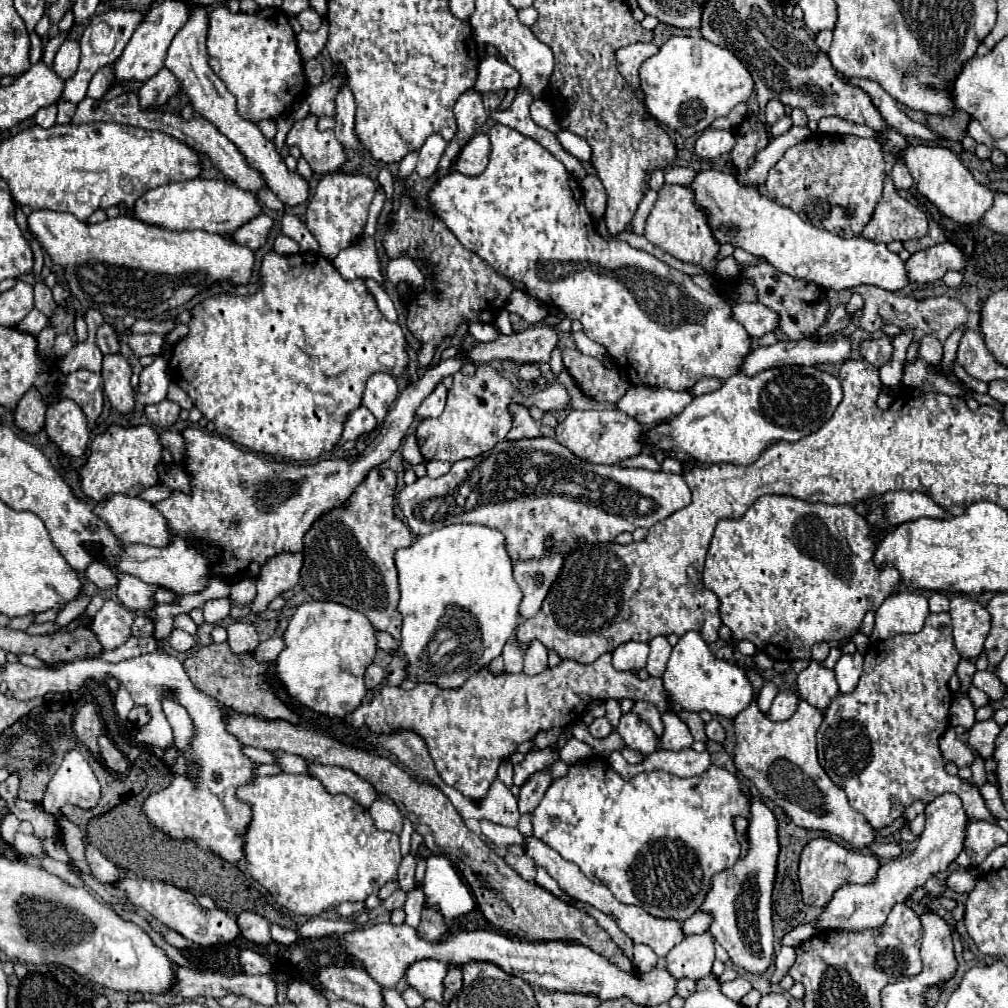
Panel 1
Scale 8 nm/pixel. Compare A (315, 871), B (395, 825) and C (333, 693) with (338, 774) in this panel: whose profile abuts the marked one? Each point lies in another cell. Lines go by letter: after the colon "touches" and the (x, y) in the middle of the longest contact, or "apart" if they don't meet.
A: touches (337, 793)
B: touches (374, 801)
C: apart

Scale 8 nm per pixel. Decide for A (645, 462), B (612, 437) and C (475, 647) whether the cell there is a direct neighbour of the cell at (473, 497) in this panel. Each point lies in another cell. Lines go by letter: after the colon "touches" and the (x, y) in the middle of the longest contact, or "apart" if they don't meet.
A: touches (640, 467)
B: touches (580, 457)
C: touches (474, 523)

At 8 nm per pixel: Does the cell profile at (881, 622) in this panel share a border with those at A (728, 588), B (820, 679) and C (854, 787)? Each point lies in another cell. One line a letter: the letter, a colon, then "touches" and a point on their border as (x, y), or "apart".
A: touches (882, 602)
B: apart
C: touches (903, 633)

